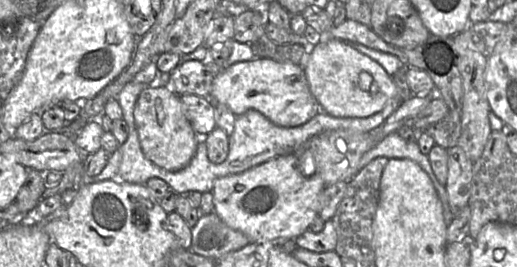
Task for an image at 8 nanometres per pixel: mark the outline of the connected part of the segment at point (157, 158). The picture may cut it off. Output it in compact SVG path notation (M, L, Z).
M146 87L134 106L134 118L143 154L157 166L171 171L185 168L196 153L199 136L183 114L180 97L166 87Z

